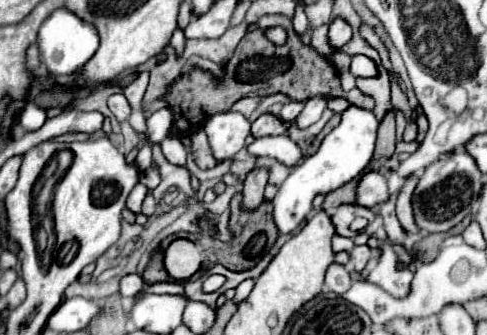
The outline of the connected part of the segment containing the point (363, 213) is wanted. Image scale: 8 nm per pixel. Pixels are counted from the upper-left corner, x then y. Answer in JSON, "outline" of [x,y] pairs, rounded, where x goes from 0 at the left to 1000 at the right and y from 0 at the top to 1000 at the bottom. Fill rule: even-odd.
{"outline":[[[698,612],[690,624],[690,636],[682,636],[682,666],[690,678],[690,696],[702,701],[702,707],[727,707],[731,696],[719,690],[719,666],[731,648],[747,648],[756,660],[768,660],[768,636],[760,624],[752,624],[752,618],[739,618],[739,612]]]}

